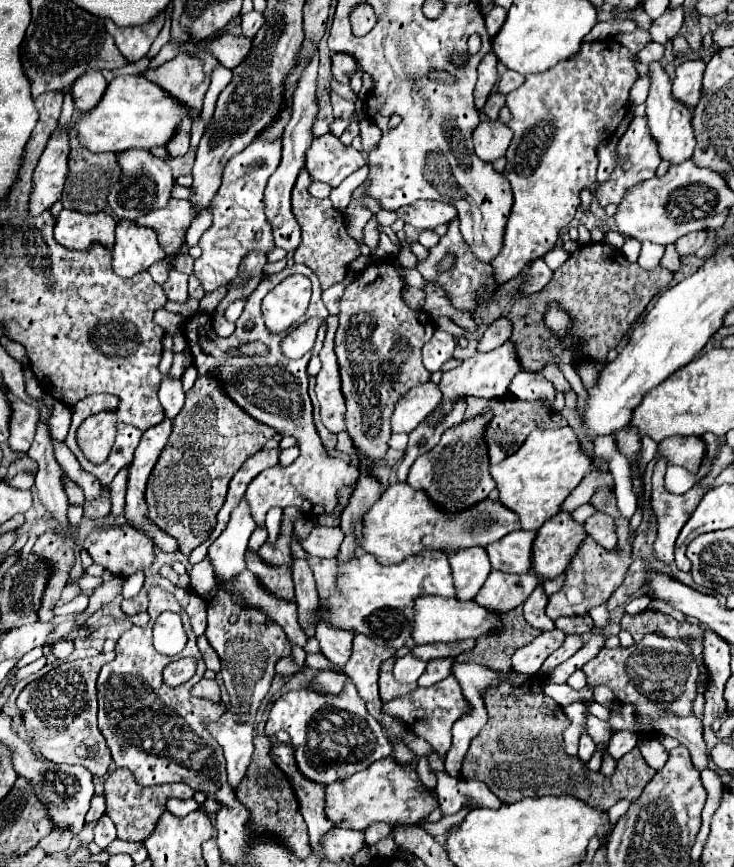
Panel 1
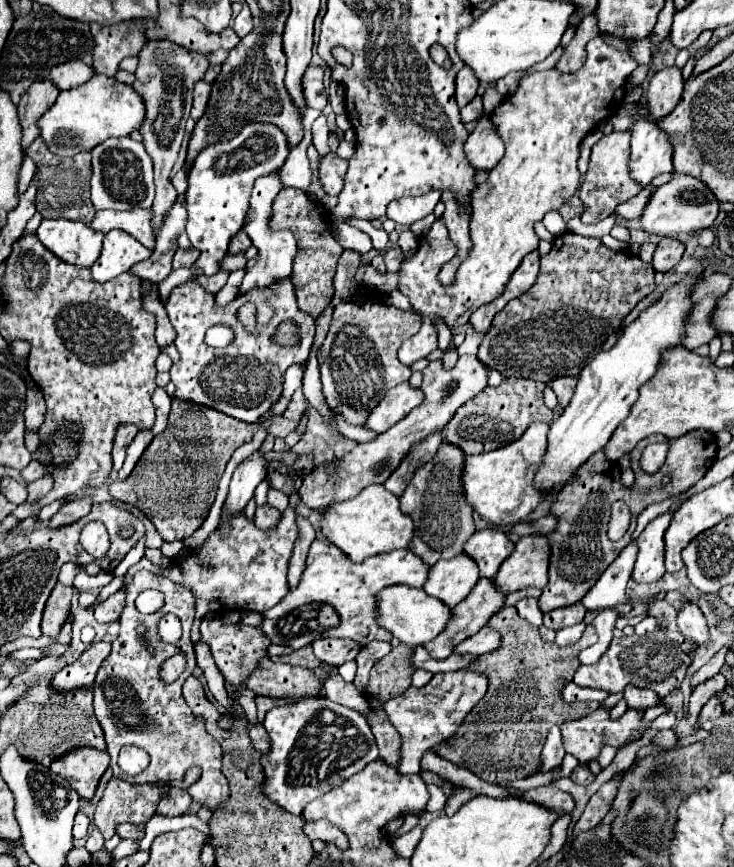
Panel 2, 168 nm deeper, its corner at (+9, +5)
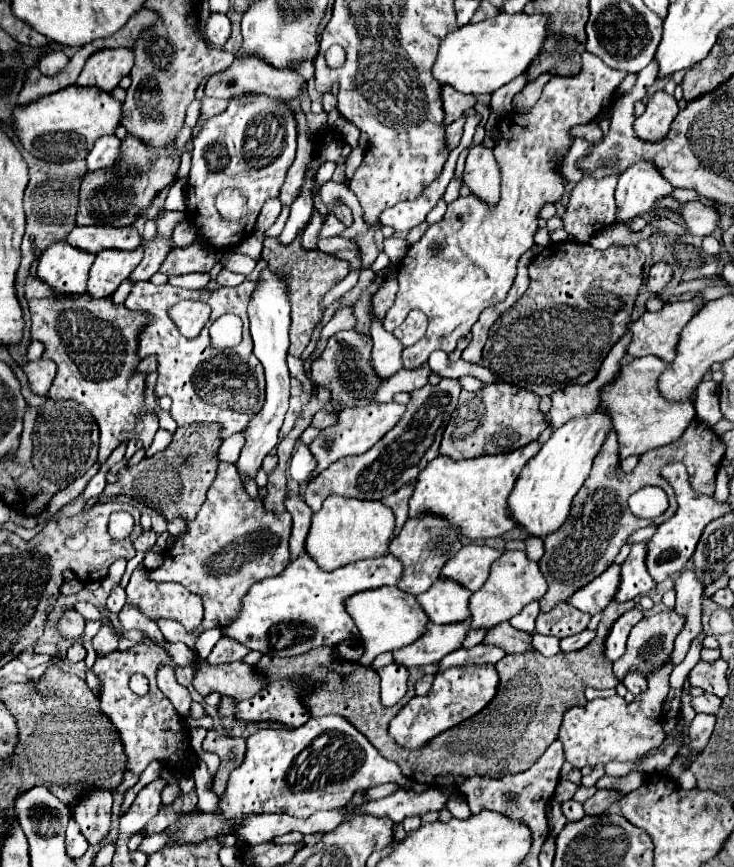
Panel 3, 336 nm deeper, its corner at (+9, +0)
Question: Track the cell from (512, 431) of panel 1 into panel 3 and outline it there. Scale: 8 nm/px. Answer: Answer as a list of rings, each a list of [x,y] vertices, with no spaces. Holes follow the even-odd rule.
[[[494,383],[476,393],[462,391],[458,405],[446,425],[440,455],[448,455],[452,459],[470,459],[478,455],[496,455],[510,453],[538,439],[538,435],[546,429],[544,415],[538,409],[540,397],[526,389],[518,389],[508,383]]]

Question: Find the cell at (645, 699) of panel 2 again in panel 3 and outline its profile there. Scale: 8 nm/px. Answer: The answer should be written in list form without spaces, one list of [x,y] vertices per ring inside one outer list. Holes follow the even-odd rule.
[[[628,671],[626,677],[622,679],[622,683],[624,683],[626,689],[632,691],[634,695],[644,693],[644,689],[646,689],[646,677],[642,677],[640,671]]]

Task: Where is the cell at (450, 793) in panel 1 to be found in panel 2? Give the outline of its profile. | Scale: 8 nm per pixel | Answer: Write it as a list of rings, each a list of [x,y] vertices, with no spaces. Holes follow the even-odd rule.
[[[432,784],[432,786],[428,786],[428,790],[430,790],[430,794],[432,794],[432,798],[430,798],[430,802],[428,802],[428,806],[426,806],[426,810],[428,812],[440,812],[442,808],[444,808],[444,804],[446,804],[446,794],[444,794],[444,790],[438,786],[438,784]]]

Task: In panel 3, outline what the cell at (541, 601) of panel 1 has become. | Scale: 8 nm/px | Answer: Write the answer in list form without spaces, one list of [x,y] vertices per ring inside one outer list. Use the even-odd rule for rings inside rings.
[[[532,601],[532,603],[528,603],[516,617],[510,619],[510,625],[512,625],[514,629],[534,633],[534,621],[536,621],[538,613],[540,613],[540,605],[538,605],[538,601]]]

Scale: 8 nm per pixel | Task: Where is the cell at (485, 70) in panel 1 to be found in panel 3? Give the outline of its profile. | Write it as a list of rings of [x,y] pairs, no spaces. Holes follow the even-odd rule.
[[[442,87],[442,107],[444,107],[444,125],[450,125],[452,121],[456,121],[466,109],[472,109],[476,103],[476,97],[472,95],[464,95],[464,93],[456,93],[454,89]]]

